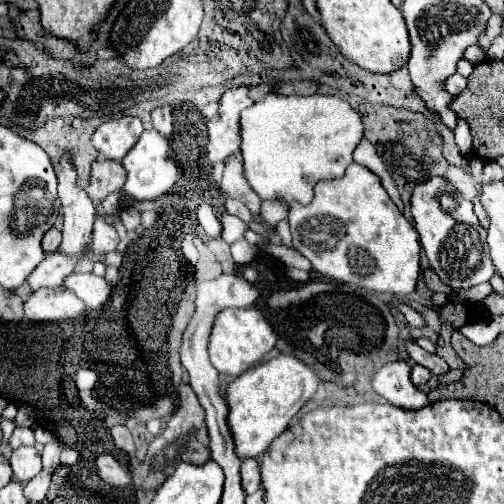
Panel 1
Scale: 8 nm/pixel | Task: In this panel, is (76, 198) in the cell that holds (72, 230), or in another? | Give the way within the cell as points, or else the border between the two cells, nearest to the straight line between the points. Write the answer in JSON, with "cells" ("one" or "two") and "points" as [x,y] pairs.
{"cells":"one","points":[[76,231]]}

